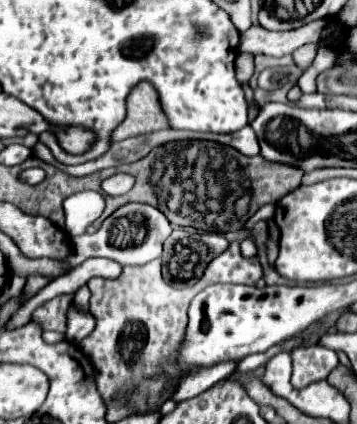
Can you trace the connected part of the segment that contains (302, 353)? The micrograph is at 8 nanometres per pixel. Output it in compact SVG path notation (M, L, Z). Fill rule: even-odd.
M322 345L296 349L292 351L291 357L293 365L291 383L298 389L304 389L310 383L326 379L330 371L338 365L336 353Z

